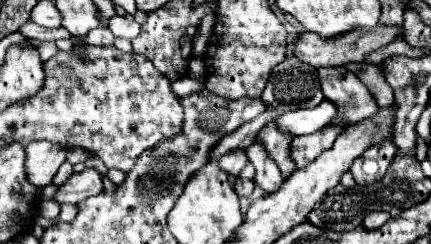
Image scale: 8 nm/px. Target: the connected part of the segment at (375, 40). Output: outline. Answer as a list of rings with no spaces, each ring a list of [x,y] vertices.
[[[375,25],[371,29],[355,29],[355,33],[347,33],[347,37],[341,37],[339,41],[319,41],[315,33],[301,33],[293,41],[293,55],[313,67],[337,67],[337,65],[347,65],[347,63],[361,63],[367,53],[381,49],[389,45],[399,33],[403,33],[403,27],[387,27],[387,25]]]

